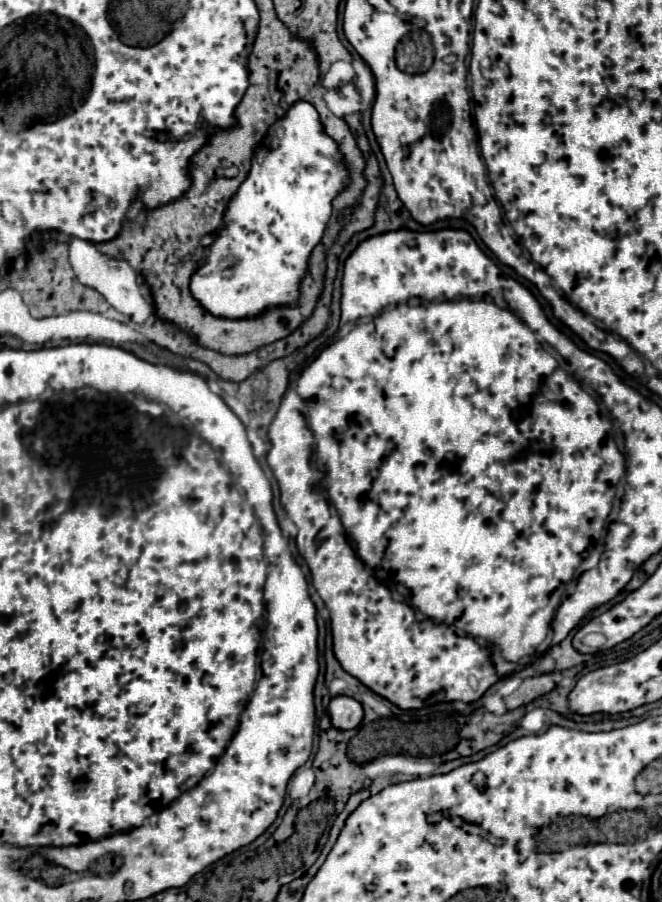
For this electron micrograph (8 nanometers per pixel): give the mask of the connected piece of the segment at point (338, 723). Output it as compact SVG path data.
M336 696L330 700L332 724L340 730L352 730L362 722L362 704L350 696Z

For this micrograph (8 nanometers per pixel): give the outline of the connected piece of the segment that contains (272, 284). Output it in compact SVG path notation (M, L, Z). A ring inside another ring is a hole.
M304 100L294 102L294 104L288 108L288 112L286 112L280 120L276 120L276 122L270 126L268 136L278 138L276 144L274 144L274 146L264 144L262 150L260 150L260 152L262 152L262 158L254 158L254 160L252 160L252 168L250 168L250 172L248 172L248 178L240 184L240 188L238 188L236 194L230 198L230 202L228 202L228 206L226 206L226 210L224 210L224 218L222 218L220 230L216 230L216 232L212 234L212 242L210 242L208 252L206 252L206 262L204 262L204 264L192 274L192 278L190 278L190 294L192 294L192 298L196 298L198 304L200 304L208 314L218 316L218 318L248 320L248 318L256 318L256 316L264 314L268 308L296 306L296 302L300 300L300 284L302 284L302 280L304 280L304 276L306 276L306 272L308 272L310 254L312 254L314 246L322 240L324 230L326 230L326 226L328 226L328 222L330 222L330 216L332 216L332 200L334 200L340 192L344 192L344 190L348 188L348 184L350 184L350 174L348 174L348 166L346 166L346 162L344 162L344 156L340 154L340 148L338 148L336 140L332 140L332 138L326 134L324 124L320 122L320 114L316 112L316 108L314 108L310 102L304 102ZM224 256L234 256L234 258L238 258L238 264L232 266L232 268L228 268L228 270L218 270L216 266L218 266L218 262L220 262Z

